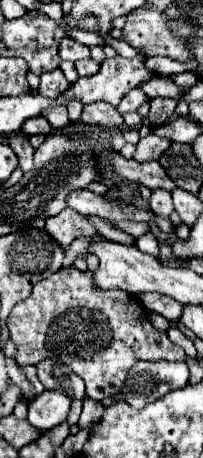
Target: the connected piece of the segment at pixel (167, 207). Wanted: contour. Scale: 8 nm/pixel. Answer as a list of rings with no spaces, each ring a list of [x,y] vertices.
[[[164,189],[152,191],[148,203],[150,203],[150,209],[152,209],[156,215],[162,215],[162,217],[168,217],[168,215],[174,211],[172,197],[170,197],[170,193],[164,191]]]

